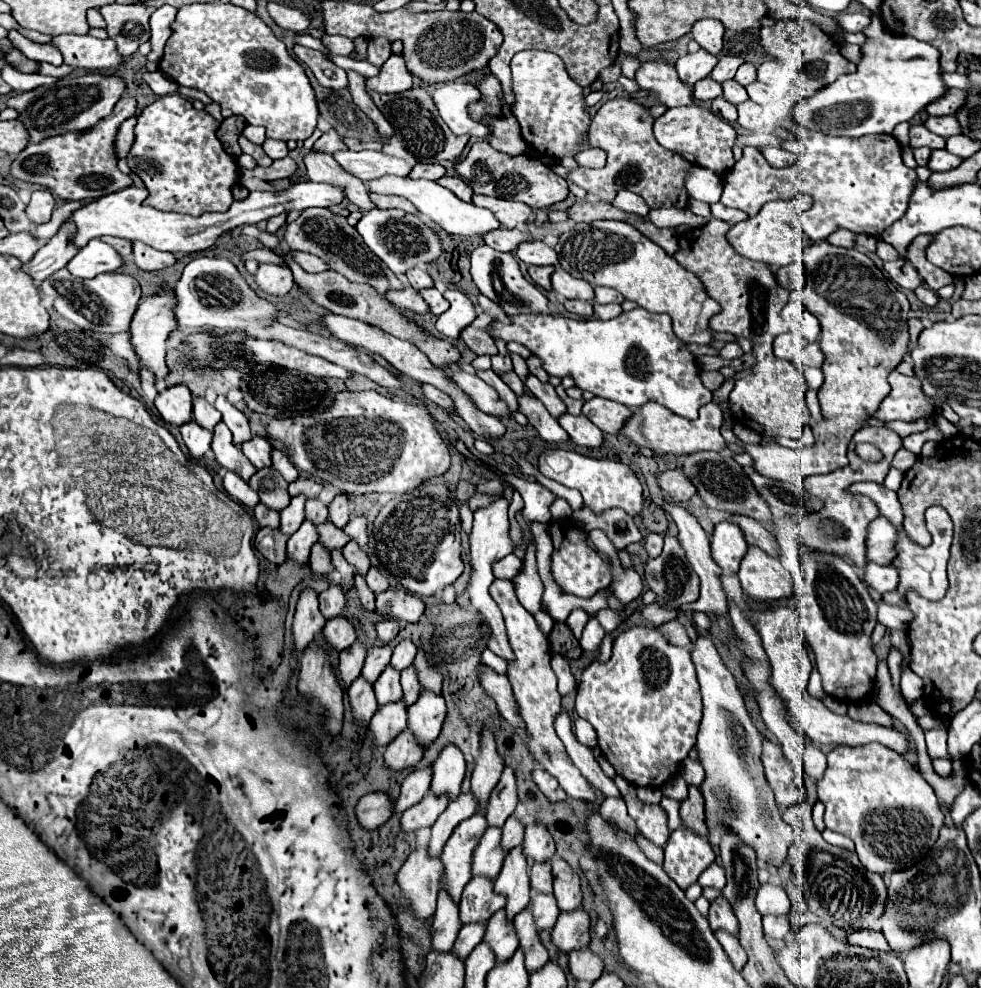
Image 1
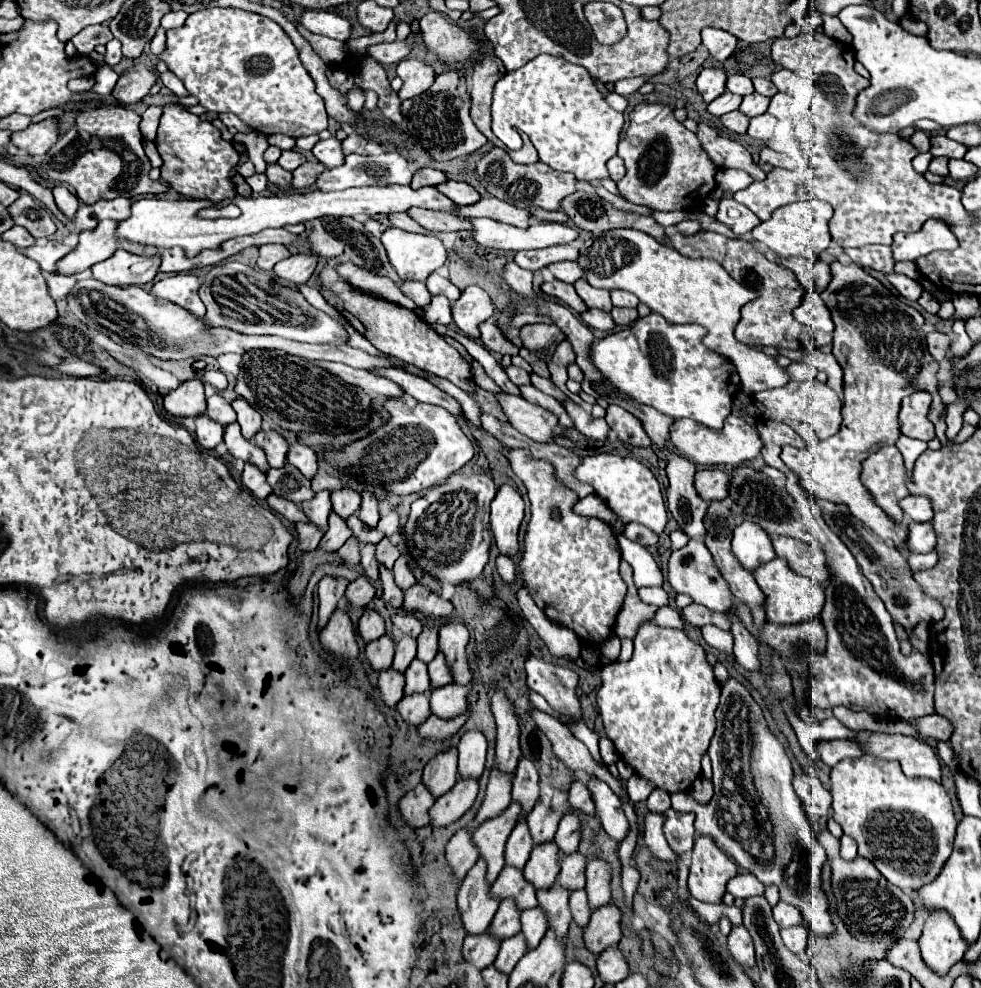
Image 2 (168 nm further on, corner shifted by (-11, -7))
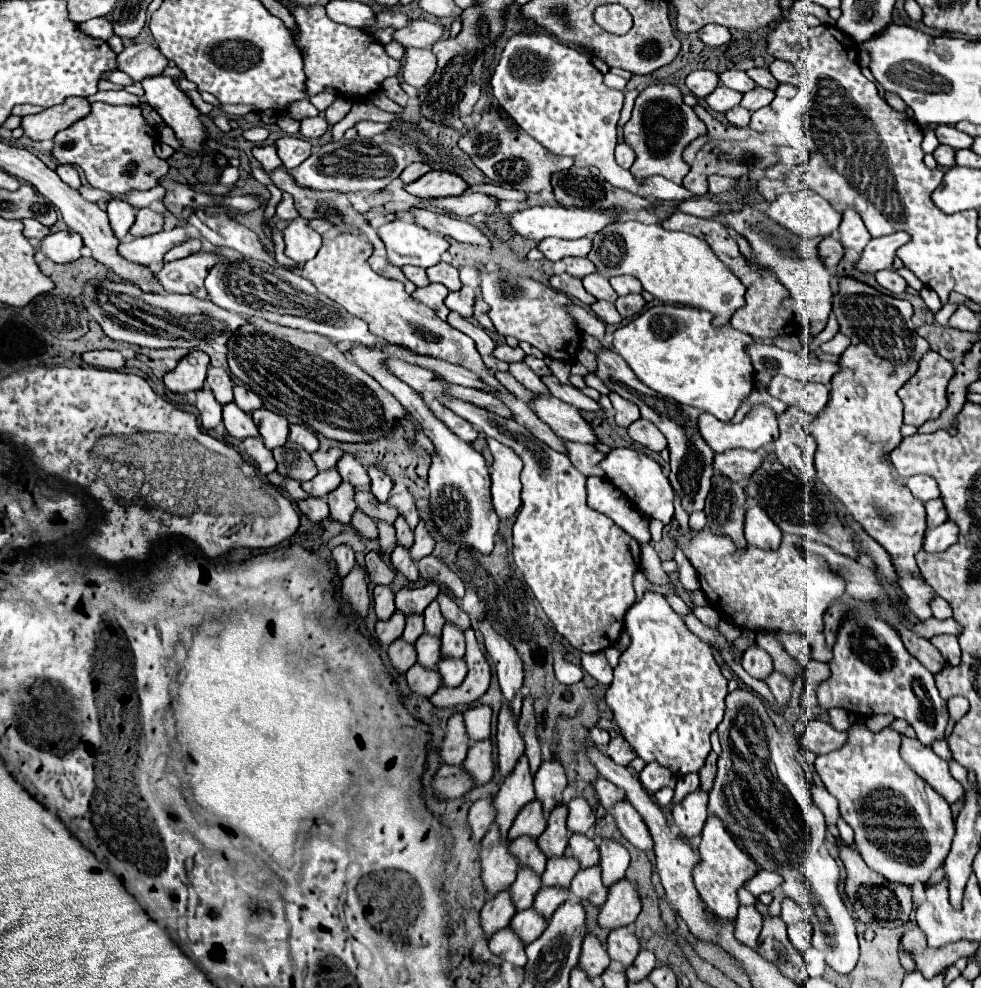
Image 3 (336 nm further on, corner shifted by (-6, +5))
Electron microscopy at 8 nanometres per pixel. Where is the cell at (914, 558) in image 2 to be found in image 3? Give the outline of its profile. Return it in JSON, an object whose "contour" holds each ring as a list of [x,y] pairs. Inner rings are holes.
{"contour":[[[949,522],[927,530],[925,540],[923,540],[923,550],[925,552],[943,552],[947,546],[955,544],[957,532],[959,530],[955,528],[955,524],[949,524]]]}

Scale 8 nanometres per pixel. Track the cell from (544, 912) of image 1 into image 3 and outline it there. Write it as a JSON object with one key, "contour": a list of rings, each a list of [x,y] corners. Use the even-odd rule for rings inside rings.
{"contour":[[[599,866],[579,870],[575,874],[569,890],[575,896],[579,896],[581,900],[587,900],[587,902],[591,902],[595,906],[601,906],[603,900],[607,898],[607,888],[603,888],[601,876],[599,876]]]}

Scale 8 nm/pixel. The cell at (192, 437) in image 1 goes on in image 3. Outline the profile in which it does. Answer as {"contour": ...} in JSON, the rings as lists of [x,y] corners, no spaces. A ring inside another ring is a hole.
{"contour":[[[199,390],[199,392],[197,392],[195,406],[197,406],[197,410],[199,410],[201,424],[203,424],[205,430],[213,430],[217,424],[221,424],[221,406],[219,406],[219,402],[211,396],[211,392]]]}

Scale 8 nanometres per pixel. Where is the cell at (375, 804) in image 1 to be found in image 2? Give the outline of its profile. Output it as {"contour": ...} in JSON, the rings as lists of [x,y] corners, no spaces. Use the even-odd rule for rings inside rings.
{"contour":[[[418,784],[412,792],[408,792],[400,800],[400,812],[410,826],[428,826],[430,824],[428,810],[432,808],[434,802],[436,798],[432,796],[432,792],[424,784]]]}

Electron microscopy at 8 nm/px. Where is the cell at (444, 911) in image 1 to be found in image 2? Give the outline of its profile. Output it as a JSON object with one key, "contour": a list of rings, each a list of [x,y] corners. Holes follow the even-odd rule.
{"contour":[[[480,858],[468,876],[462,882],[458,892],[458,908],[462,914],[462,922],[468,934],[480,934],[492,922],[496,908],[500,906],[500,898],[490,896],[490,884],[486,880],[486,864]]]}

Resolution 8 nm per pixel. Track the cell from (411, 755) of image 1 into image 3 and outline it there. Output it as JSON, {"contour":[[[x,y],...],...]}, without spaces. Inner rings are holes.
{"contour":[[[471,628],[465,632],[463,660],[467,662],[467,676],[465,676],[463,684],[457,688],[445,688],[445,686],[439,688],[431,696],[431,704],[435,708],[453,708],[453,706],[463,706],[463,704],[473,704],[489,688],[491,670],[475,640],[475,632]]]}

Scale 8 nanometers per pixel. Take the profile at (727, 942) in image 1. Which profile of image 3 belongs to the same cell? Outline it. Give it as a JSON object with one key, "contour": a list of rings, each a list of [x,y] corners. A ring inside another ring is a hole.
{"contour":[[[739,906],[737,910],[737,918],[733,920],[735,926],[735,938],[749,946],[749,948],[757,948],[757,938],[759,938],[759,928],[761,928],[763,916],[753,908],[753,906]]]}

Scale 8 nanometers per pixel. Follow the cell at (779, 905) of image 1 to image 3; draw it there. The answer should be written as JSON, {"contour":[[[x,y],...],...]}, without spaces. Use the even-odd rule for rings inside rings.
{"contour":[[[783,898],[783,902],[781,902],[781,918],[783,918],[785,924],[797,924],[799,920],[805,920],[805,914],[799,908],[799,904],[795,904],[791,898]]]}

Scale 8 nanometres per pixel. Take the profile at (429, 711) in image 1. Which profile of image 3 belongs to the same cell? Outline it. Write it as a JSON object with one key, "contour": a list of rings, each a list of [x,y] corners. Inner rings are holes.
{"contour":[[[441,660],[439,662],[439,674],[441,674],[441,684],[455,688],[463,682],[467,674],[465,660]]]}

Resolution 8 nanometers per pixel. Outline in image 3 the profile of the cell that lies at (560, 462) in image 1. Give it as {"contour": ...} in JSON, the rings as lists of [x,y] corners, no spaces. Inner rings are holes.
{"contour":[[[613,448],[609,454],[605,454],[605,458],[599,462],[599,466],[603,468],[605,476],[613,482],[613,486],[617,486],[633,504],[635,508],[645,514],[647,518],[657,518],[663,524],[669,524],[671,516],[673,516],[673,498],[675,492],[667,480],[667,476],[663,474],[661,466],[645,456],[643,452],[635,452],[631,448]]]}

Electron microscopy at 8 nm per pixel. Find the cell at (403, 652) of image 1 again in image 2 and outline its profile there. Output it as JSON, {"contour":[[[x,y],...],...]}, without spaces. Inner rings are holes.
{"contour":[[[424,626],[422,634],[418,636],[418,658],[422,662],[430,662],[438,652],[438,628]]]}

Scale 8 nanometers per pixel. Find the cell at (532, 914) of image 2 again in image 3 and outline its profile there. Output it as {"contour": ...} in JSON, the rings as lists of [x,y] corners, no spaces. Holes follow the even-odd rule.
{"contour":[[[541,888],[535,894],[533,900],[533,910],[539,912],[545,920],[549,920],[553,916],[553,912],[567,900],[569,890],[559,890],[559,888]]]}

